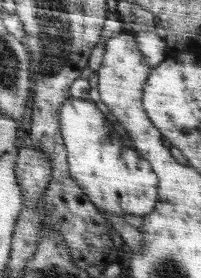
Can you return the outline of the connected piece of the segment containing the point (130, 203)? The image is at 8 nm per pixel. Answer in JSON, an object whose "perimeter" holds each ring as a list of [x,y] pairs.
{"perimeter":[[[72,98],[60,110],[60,130],[67,147],[70,174],[99,210],[122,217],[132,214],[142,217],[150,214],[157,201],[159,179],[151,164],[126,144],[116,133],[114,124],[99,110],[95,99]]]}

